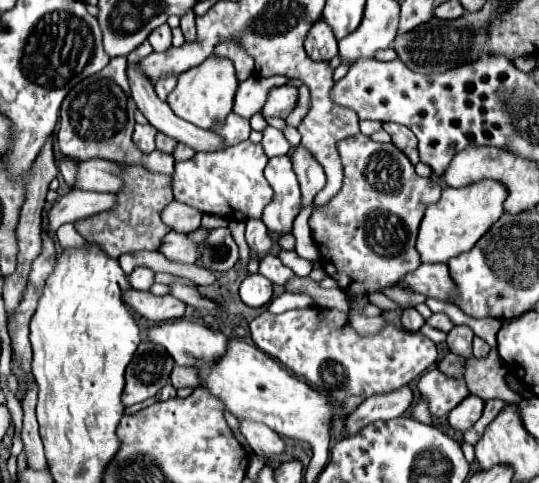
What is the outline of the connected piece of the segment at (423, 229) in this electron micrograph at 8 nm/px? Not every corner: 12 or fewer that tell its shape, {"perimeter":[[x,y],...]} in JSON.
{"perimeter":[[502,183],[442,189],[416,241],[424,263],[470,251],[502,217]]}

